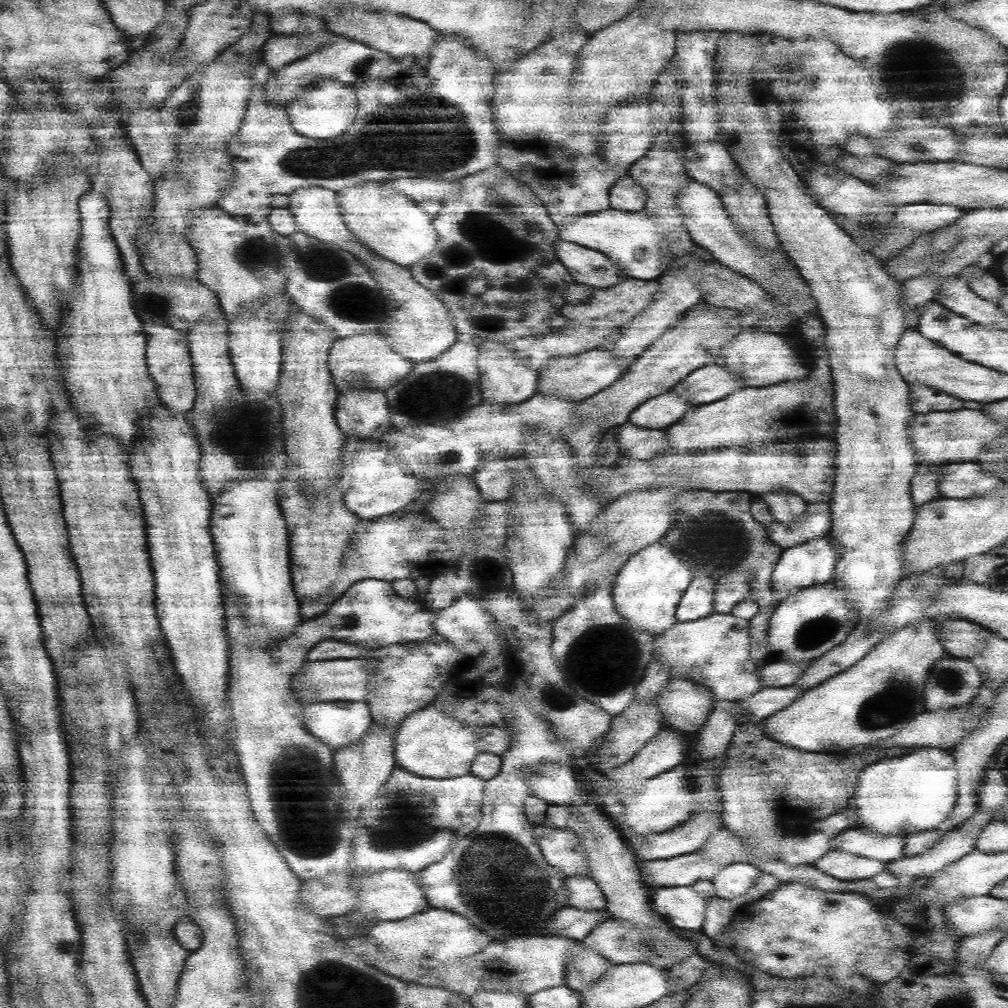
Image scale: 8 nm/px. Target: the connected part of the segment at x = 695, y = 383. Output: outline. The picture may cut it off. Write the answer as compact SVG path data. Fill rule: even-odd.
M711 363L693 370L671 390L695 406L722 400L742 387L734 380L733 372Z

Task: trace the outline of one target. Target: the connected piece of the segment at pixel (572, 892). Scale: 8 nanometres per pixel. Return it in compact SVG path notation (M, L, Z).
M568 876L564 881L564 886L556 892L556 898L564 902L566 907L605 911L606 897L594 879L589 876Z

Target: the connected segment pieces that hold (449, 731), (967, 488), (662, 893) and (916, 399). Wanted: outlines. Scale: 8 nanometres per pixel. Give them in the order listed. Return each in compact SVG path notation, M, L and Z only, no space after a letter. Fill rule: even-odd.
M448 711L430 714L414 712L399 726L394 738L395 764L414 774L426 774L432 778L462 776L471 772L471 764L479 754L476 747L480 728L474 724L456 724Z
M960 462L960 464L946 464L938 470L940 476L940 494L948 498L966 498L974 495L986 494L1006 483L998 477L984 474L978 464Z
M692 885L660 888L650 898L652 908L674 928L703 928L707 899L699 896Z
M914 383L908 386L909 406L916 413L931 413L935 410L945 410L954 412L960 410L964 400L936 389L924 385L924 383Z

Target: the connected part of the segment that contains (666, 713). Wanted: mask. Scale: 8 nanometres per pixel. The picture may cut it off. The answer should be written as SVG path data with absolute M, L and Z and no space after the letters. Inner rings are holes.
M672 678L659 693L656 705L660 720L665 728L678 731L685 736L684 732L688 732L693 736L702 728L708 720L708 715L716 708L716 701L708 687L700 686L700 684L690 681L690 679Z

